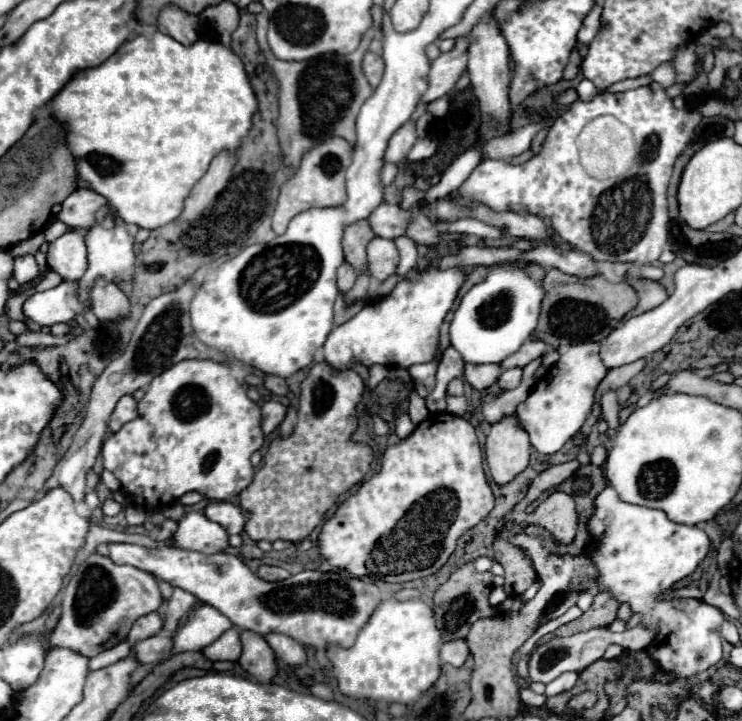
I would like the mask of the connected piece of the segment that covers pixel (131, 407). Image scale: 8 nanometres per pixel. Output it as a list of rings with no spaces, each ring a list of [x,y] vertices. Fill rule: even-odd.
[[[131,395],[121,397],[119,403],[117,403],[117,407],[115,407],[115,411],[113,411],[113,415],[111,415],[111,419],[109,419],[109,429],[113,433],[117,433],[125,423],[133,421],[135,415],[137,415],[137,403],[135,403],[135,399]]]

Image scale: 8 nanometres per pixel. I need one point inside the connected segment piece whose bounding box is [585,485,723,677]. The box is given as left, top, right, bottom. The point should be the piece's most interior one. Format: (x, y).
(639, 553)

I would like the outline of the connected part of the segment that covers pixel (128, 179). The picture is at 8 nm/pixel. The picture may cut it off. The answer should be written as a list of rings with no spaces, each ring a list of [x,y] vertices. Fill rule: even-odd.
[[[155,31],[149,37],[137,35],[135,39],[127,41],[103,65],[77,73],[53,97],[51,107],[53,107],[53,115],[67,125],[67,145],[73,151],[73,155],[79,157],[79,177],[89,181],[93,191],[103,195],[117,209],[119,217],[125,223],[135,223],[135,225],[151,231],[151,229],[169,225],[171,221],[175,221],[181,215],[183,203],[185,203],[187,195],[191,195],[191,187],[195,187],[195,183],[207,173],[211,159],[215,155],[219,155],[219,151],[231,151],[231,155],[235,155],[239,151],[239,147],[243,145],[243,139],[247,137],[247,131],[251,131],[251,115],[255,115],[255,107],[259,107],[259,103],[255,103],[255,91],[251,91],[251,81],[243,67],[243,61],[229,47],[225,47],[223,43],[205,41],[205,39],[199,39],[193,45],[181,45],[173,37],[169,37],[161,31]]]

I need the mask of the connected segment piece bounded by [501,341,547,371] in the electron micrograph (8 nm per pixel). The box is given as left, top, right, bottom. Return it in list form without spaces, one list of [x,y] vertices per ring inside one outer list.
[[[531,341],[525,343],[515,355],[509,355],[503,363],[501,363],[501,371],[513,369],[513,367],[525,367],[527,363],[531,363],[533,359],[539,359],[543,353],[547,351],[547,345],[541,341]]]

